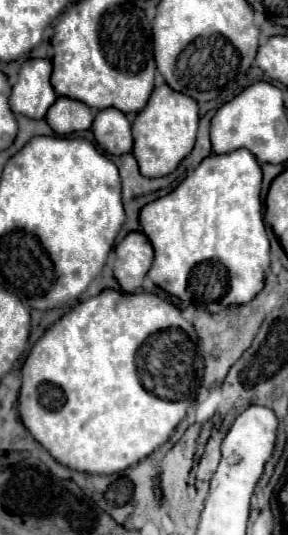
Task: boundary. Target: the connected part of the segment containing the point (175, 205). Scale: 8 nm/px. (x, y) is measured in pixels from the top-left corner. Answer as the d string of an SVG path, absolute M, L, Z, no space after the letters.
M241 148L241 150L235 150L231 154L221 154L221 156L211 154L211 156L207 156L173 192L169 192L163 198L157 198L155 202L147 204L141 210L141 230L151 240L153 250L155 250L155 260L153 260L151 270L149 270L149 278L159 288L163 288L165 292L177 296L183 304L199 304L207 312L223 312L229 306L251 302L261 292L263 276L265 276L265 270L269 268L269 238L267 238L265 224L263 224L263 216L261 216L261 196L259 196L259 192L261 192L261 166L259 166L259 162L255 160L255 156L249 150Z

